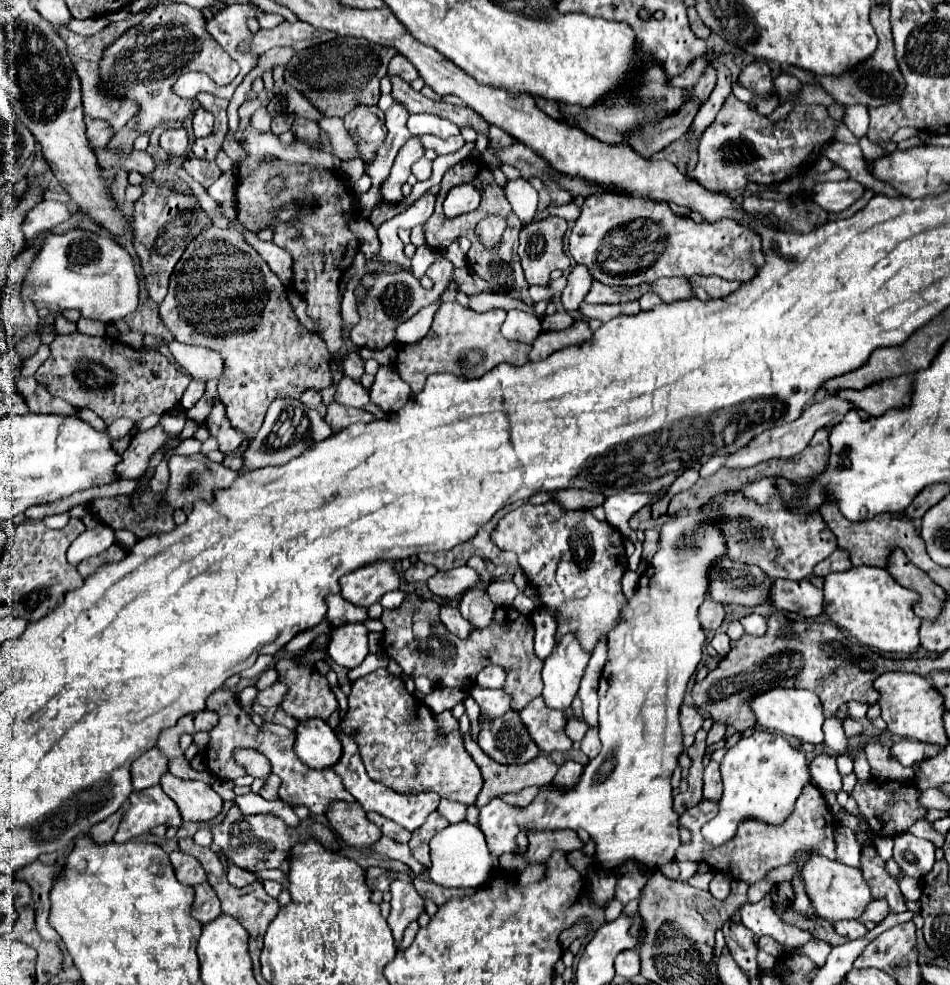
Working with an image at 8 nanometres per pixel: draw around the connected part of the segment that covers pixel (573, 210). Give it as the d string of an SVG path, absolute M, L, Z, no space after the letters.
M574 202L564 204L564 206L550 206L550 208L548 208L548 214L550 214L550 216L562 216L562 218L566 218L568 222L574 222L576 216L578 216L578 206L576 206Z

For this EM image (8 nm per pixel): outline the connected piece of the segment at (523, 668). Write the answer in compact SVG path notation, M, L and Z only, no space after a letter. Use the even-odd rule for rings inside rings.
M420 598L410 600L410 606L408 606L408 600L406 600L400 608L384 610L380 620L386 626L386 630L384 630L384 652L398 662L398 666L402 668L402 672L406 676L428 676L434 684L440 684L440 686L446 686L446 688L464 688L464 690L468 690L468 688L474 686L476 674L482 668L486 668L490 664L500 664L506 671L506 682L503 690L512 698L510 706L514 710L522 710L532 698L542 694L542 680L540 680L542 660L536 658L536 654L534 654L534 628L532 628L530 614L518 612L510 606L498 608L494 612L494 620L506 620L506 626L500 626L498 622L492 622L486 628L474 628L470 632L470 638L466 638L466 640L460 640L454 634L450 634L448 628L438 618L438 608L432 610L432 604L428 604L426 600L420 600ZM416 622L426 622L428 624L426 630L416 632L414 630Z

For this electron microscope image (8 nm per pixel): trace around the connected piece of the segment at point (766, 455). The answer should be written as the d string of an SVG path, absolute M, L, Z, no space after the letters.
M838 396L826 398L826 400L822 400L822 402L814 402L814 404L810 404L810 406L800 414L800 418L798 418L796 422L784 424L784 426L780 426L780 428L770 428L770 430L758 434L756 438L752 438L746 446L738 448L734 454L728 456L726 468L750 468L750 466L754 466L754 464L758 464L758 462L762 462L762 460L796 456L796 454L800 454L800 452L806 448L806 444L810 442L810 438L814 436L814 432L816 432L818 428L842 420L850 410L856 410L862 420L868 420L868 418L870 418L870 414L866 414L864 410L860 410L858 406L854 406L852 402L848 402L848 400L844 400L844 398L838 398Z

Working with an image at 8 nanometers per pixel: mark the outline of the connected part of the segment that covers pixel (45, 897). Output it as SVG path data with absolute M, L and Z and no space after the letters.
M32 862L30 866L26 866L26 870L18 872L18 880L24 880L32 886L32 896L36 902L36 926L38 932L42 934L42 938L48 938L48 942L58 942L60 944L60 936L58 932L54 932L54 928L48 924L48 916L50 916L50 888L54 886L54 880L62 874L64 864L58 862L54 866L46 866L42 862Z

